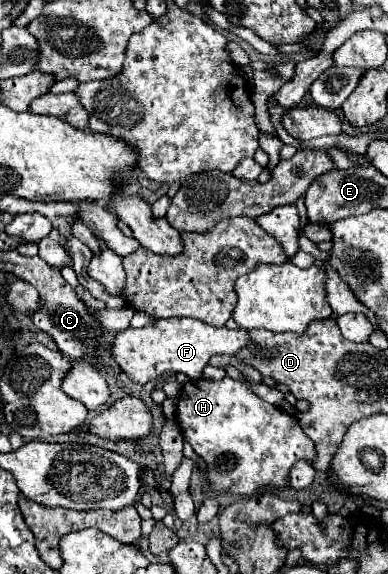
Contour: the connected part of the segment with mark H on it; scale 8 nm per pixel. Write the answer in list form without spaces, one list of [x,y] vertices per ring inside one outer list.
[[[245,377],[187,381],[177,399],[175,421],[193,451],[205,463],[207,483],[213,491],[255,495],[267,487],[275,491],[287,489],[291,467],[299,459],[305,459],[309,465],[317,459],[317,449],[299,421],[281,407],[263,401]]]

